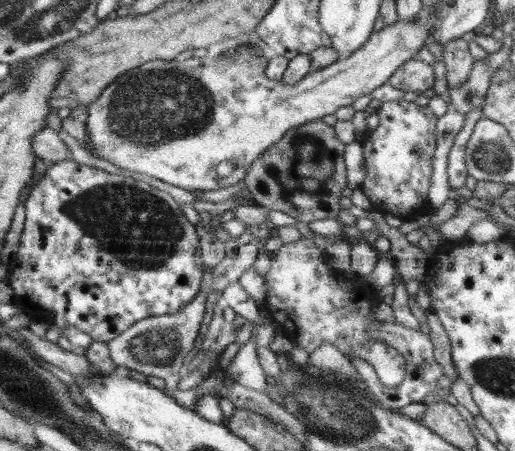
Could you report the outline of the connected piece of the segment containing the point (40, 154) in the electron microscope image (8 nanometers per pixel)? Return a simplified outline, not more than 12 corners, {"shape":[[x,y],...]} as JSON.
{"shape":[[48,127],[33,137],[31,150],[47,167],[70,157],[59,133]]}

